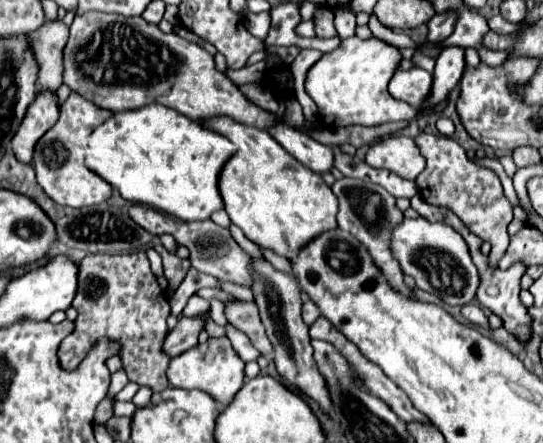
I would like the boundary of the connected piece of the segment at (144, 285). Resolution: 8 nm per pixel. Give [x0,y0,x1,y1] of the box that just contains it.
[59,251,169,393]

